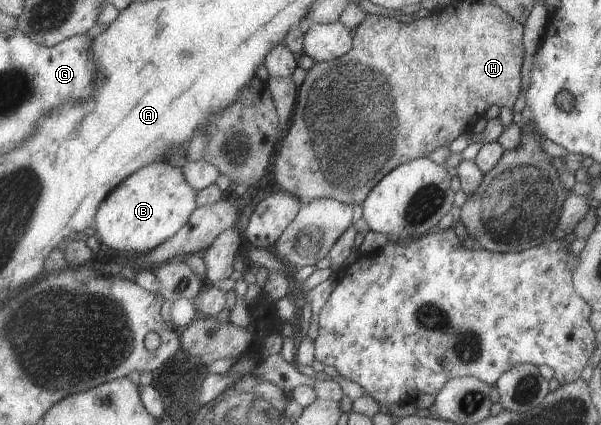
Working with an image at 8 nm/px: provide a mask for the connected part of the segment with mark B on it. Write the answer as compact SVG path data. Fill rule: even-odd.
M164 160L128 177L103 202L96 222L100 241L126 252L150 252L174 238L199 207L199 190L187 179L184 166Z

